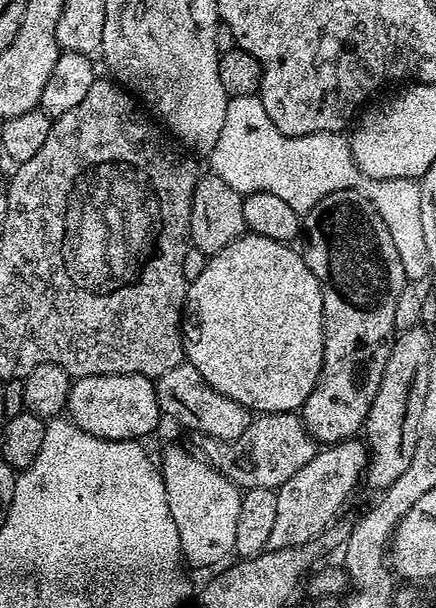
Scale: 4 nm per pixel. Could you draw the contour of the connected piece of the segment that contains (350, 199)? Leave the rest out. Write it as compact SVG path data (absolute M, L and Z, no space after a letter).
M355 189L334 191L334 195L326 195L326 199L303 214L303 241L304 261L310 271L314 271L322 287L324 362L318 383L306 399L302 416L313 441L329 446L335 445L337 441L355 438L364 428L364 421L374 403L374 395L378 395L382 371L386 371L386 359L397 334L394 307L398 304L398 295L402 295L406 287L406 278L402 271L402 259L398 259L398 250L394 247L394 239L386 223L382 223L382 215L378 215L371 201Z

